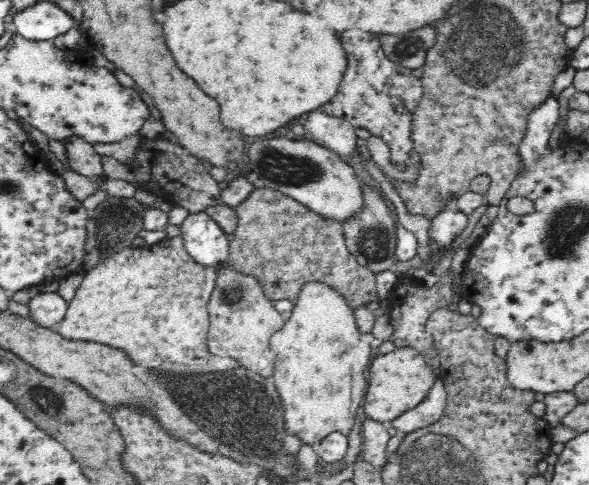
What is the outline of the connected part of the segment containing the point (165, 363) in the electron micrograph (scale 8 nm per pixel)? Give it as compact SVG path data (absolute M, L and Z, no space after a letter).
M181 235L172 238L164 238L158 243L141 247L127 247L113 253L111 257L103 259L99 265L85 270L83 273L83 279L79 284L77 293L75 297L68 302L68 308L65 318L61 320L54 330L61 334L64 338L72 340L85 340L88 342L103 343L105 345L111 345L111 347L119 347L119 349L125 349L127 355L135 361L135 364L139 366L151 367L151 370L159 370L159 372L165 372L165 374L197 374L205 373L207 371L217 372L217 371L227 371L235 368L239 368L239 363L237 360L230 358L229 356L213 356L208 350L207 336L208 329L210 326L209 313L207 312L207 304L211 295L211 292L216 286L216 271L209 265L201 265L197 263L185 249L184 241Z

